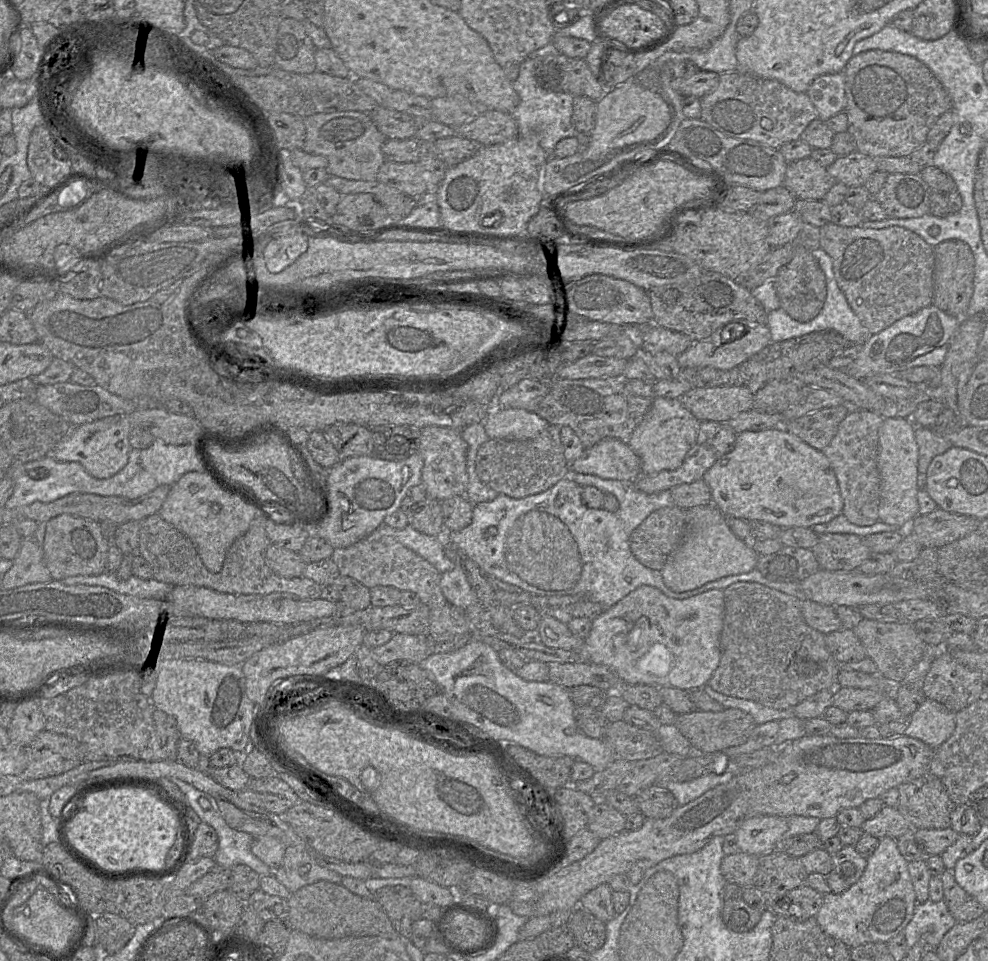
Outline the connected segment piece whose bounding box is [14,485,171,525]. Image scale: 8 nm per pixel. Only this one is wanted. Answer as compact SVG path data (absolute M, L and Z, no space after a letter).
M161 485L137 499L128 499L119 496L101 496L90 493L71 493L52 502L35 501L14 509L18 512L18 518L30 518L37 523L47 522L56 515L69 513L97 522L110 521L120 525L130 520L141 521L151 514L158 513L170 489L171 486Z

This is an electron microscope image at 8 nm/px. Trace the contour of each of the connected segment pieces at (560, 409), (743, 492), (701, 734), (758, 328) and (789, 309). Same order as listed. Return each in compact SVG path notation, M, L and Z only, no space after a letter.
M622 377L578 380L555 378L536 413L550 425L570 427L585 449L604 438L628 443L633 431L650 409L652 399L629 394L625 389L625 381Z
M784 427L739 433L733 451L719 457L702 480L710 488L712 504L726 517L761 520L783 529L827 523L842 514L844 505L828 458Z
M737 708L723 709L718 712L695 709L690 713L679 714L674 721L681 734L691 743L693 752L712 753L746 742L756 727L753 718Z
M736 321L718 329L710 337L694 342L677 357L677 361L681 368L712 367L730 371L748 361L771 343L771 333L767 325L751 325L746 321Z
M801 245L795 246L793 258L782 266L774 277L780 307L794 320L807 323L821 312L826 296L826 277L811 251Z

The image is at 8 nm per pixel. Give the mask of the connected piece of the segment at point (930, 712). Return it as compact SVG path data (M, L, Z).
M926 698L908 718L904 735L918 739L936 750L951 737L955 727L956 713Z

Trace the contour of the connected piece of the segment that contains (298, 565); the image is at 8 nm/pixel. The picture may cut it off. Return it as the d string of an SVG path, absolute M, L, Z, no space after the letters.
M273 543L265 551L265 561L275 574L284 578L303 576L307 566L299 553Z

